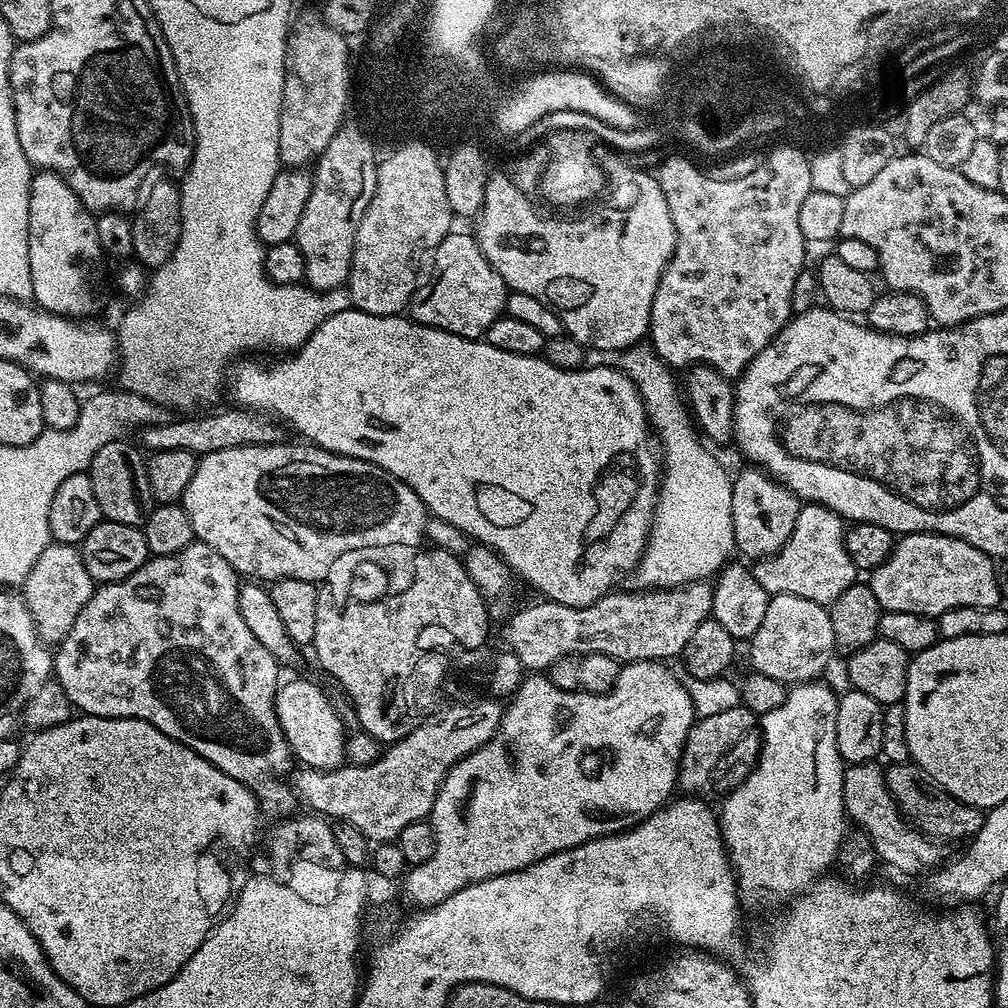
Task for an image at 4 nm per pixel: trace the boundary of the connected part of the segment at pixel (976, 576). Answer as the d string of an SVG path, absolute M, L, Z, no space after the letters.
M909 532L893 543L890 553L870 573L874 598L878 598L884 612L905 612L919 616L938 618L946 610L955 608L995 608L1002 597L996 585L996 570L993 557L987 556L970 542L956 536L942 536L938 532Z

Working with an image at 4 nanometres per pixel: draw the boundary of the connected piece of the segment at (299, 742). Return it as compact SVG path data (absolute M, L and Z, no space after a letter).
M285 679L276 689L276 717L292 755L301 765L321 770L339 768L345 763L346 731L328 696L312 680Z

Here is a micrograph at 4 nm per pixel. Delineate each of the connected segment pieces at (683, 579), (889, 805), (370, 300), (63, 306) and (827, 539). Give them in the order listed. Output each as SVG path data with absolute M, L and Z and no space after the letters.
M641 342L625 348L619 353L618 367L636 386L639 399L644 400L656 428L660 431L660 444L664 447L664 476L658 480L658 495L652 527L648 530L648 543L634 569L634 577L641 589L659 590L679 588L681 584L693 584L696 580L715 577L730 557L736 552L734 542L734 518L732 517L733 477L716 461L716 456L708 452L707 443L700 444L698 429L682 399L682 392L676 389L673 369L661 360L655 347Z
M869 762L845 767L842 798L847 819L851 823L853 820L856 823L853 825L868 835L881 865L889 864L894 871L905 872L908 876L916 876L919 872L927 874L933 868L939 868L946 860L945 845L933 837L925 836L919 828L905 820L884 780L885 769L878 765Z
M412 138L409 144L404 144L401 148L396 148L388 157L379 161L376 169L376 193L374 198L370 198L370 206L366 206L366 214L362 214L362 222L358 222L358 234L354 238L354 254L352 255L352 265L350 266L350 274L348 275L347 289L348 297L352 299L352 307L357 308L360 312L366 314L374 314L375 316L398 316L401 315L411 305L412 294L418 287L418 279L416 280L416 259L425 252L431 253L438 246L438 242L442 242L442 238L446 238L448 233L453 231L454 213L450 202L446 202L446 186L444 185L444 170L442 167L441 157L436 157L436 152L432 149L431 143L425 142L420 138Z
M37 171L32 178L30 198L28 199L28 262L26 276L32 283L31 299L53 316L69 318L88 318L100 304L100 271L104 268L106 257L98 242L96 216L78 198L64 179L53 172Z
M805 503L798 522L794 522L794 530L790 530L790 538L786 538L786 546L772 556L755 561L754 578L772 596L798 594L798 598L810 598L810 602L832 605L842 590L858 580L858 570L846 550L845 531L844 517L821 504Z

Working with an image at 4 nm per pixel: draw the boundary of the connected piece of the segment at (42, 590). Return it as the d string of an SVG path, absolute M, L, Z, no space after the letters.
M49 542L42 550L42 554L38 556L38 562L32 567L22 585L22 595L28 603L28 609L32 612L32 621L36 624L36 629L40 631L41 638L46 642L59 642L66 638L66 634L70 634L70 626L74 626L74 618L78 618L82 606L90 602L93 591L94 581L82 562L79 547L74 544L55 542Z

